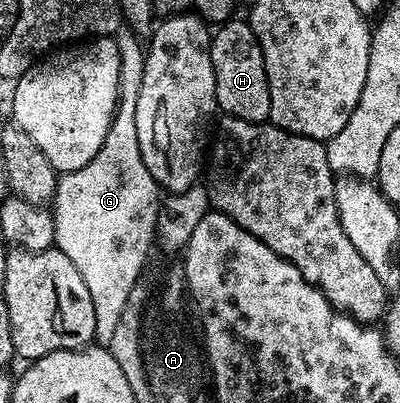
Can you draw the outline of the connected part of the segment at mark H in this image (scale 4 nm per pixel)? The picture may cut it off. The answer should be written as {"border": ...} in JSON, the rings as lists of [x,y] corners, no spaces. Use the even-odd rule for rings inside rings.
{"border":[[[232,18],[214,29],[211,37],[211,61],[215,75],[215,102],[218,111],[254,124],[264,123],[271,114],[265,58],[246,19]]]}

